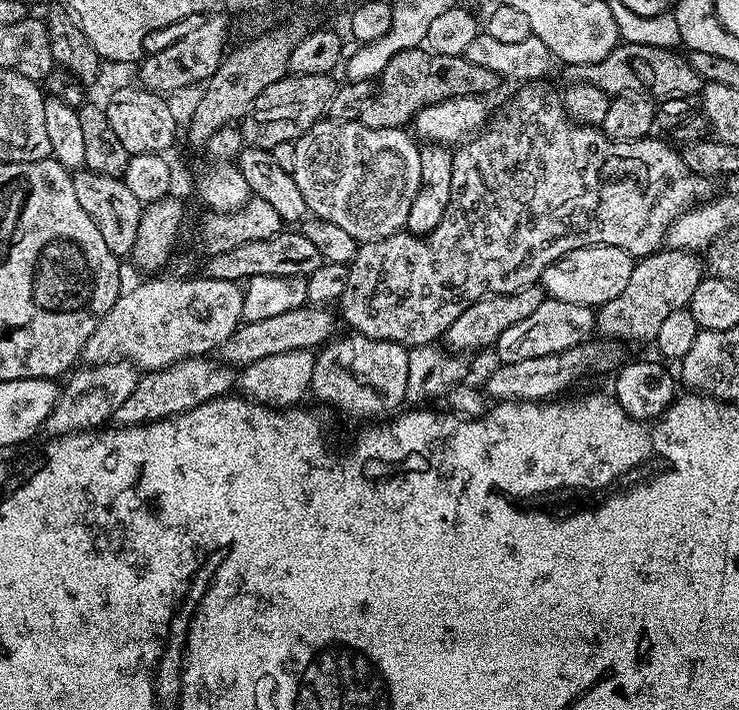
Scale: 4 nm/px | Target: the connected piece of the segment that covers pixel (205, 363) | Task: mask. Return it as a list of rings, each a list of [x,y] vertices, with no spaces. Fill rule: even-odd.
[[[192,356],[189,360],[179,360],[176,364],[160,368],[156,372],[144,372],[134,386],[130,398],[126,398],[122,406],[118,406],[115,423],[120,426],[151,424],[153,420],[166,420],[194,410],[202,406],[202,402],[229,395],[237,387],[237,373],[228,366],[215,368],[210,361],[211,359],[203,356]]]

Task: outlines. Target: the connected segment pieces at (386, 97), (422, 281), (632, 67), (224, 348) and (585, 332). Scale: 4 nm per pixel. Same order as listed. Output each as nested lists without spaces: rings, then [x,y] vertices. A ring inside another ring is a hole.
[[[424,46],[404,49],[394,54],[378,77],[372,96],[362,106],[358,117],[360,123],[374,130],[404,128],[409,125],[417,113],[426,106],[446,102],[450,98],[463,96],[487,97],[502,81],[494,70],[485,70],[474,66],[465,56],[447,56],[428,50]]]
[[[524,86],[520,93],[501,110],[493,115],[488,123],[471,138],[463,141],[452,152],[453,185],[450,191],[450,203],[446,206],[442,220],[436,229],[428,235],[412,235],[407,230],[390,234],[385,240],[366,240],[357,247],[356,256],[347,265],[348,277],[338,301],[338,316],[349,324],[353,333],[375,340],[393,340],[411,350],[423,344],[436,344],[443,337],[445,330],[470,306],[473,300],[491,296],[498,292],[517,292],[520,288],[535,285],[541,274],[558,258],[570,254],[570,250],[578,250],[595,244],[618,246],[626,250],[633,258],[648,256],[657,251],[665,243],[669,226],[693,204],[713,195],[713,181],[707,176],[699,176],[686,166],[683,155],[667,139],[652,140],[611,140],[606,133],[596,126],[577,126],[564,111],[561,97],[556,96],[548,88],[540,86]]]
[[[617,43],[616,48],[597,64],[570,64],[563,69],[565,81],[578,84],[593,84],[609,97],[643,94],[653,101],[687,100],[701,91],[702,79],[691,68],[687,55],[670,48],[655,48],[650,45]]]
[[[305,306],[286,310],[286,314],[278,314],[278,318],[262,318],[262,322],[249,320],[241,323],[240,327],[234,330],[234,334],[230,334],[230,338],[226,338],[226,342],[221,344],[218,349],[218,356],[224,359],[221,361],[225,365],[245,366],[260,358],[281,355],[286,351],[302,350],[303,348],[316,350],[333,335],[331,332],[335,324],[338,324],[337,317],[334,315],[333,309],[328,306]]]
[[[545,298],[542,306],[534,310],[534,314],[529,314],[527,318],[522,318],[522,322],[510,326],[510,330],[502,330],[494,345],[494,353],[498,358],[496,360],[500,364],[513,364],[526,358],[542,358],[546,354],[565,352],[589,339],[595,327],[596,312],[589,305]]]

